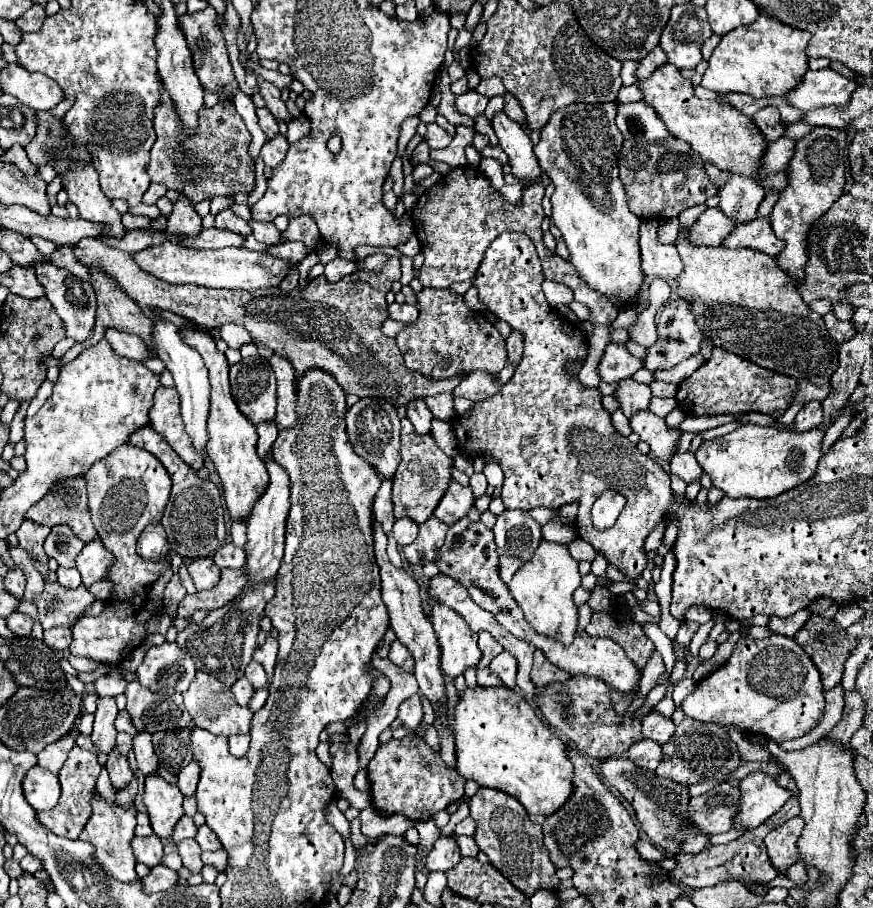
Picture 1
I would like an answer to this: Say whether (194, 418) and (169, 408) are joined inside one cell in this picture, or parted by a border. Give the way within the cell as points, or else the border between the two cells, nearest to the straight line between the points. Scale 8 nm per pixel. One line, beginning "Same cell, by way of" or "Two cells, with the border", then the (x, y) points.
Two cells, with the border (175, 387), (180, 397), (180, 410), (184, 421), (184, 428), (187, 435), (191, 438), (192, 448), (195, 448), (195, 451), (205, 459)

